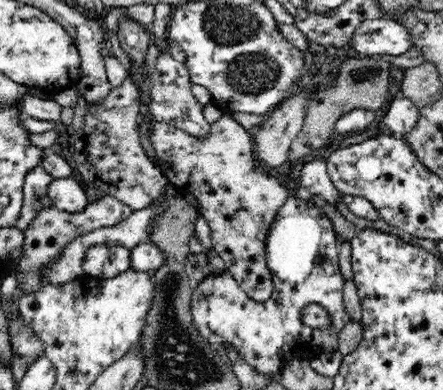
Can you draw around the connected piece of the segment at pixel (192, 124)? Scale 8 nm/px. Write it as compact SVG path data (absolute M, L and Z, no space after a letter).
M161 53L156 59L155 71L149 79L151 79L151 90L149 90L151 100L147 111L151 111L152 118L157 122L180 128L189 135L201 137L201 140L209 134L211 124L205 118L204 106L191 93L192 82L189 71L181 61L173 59L169 53Z

